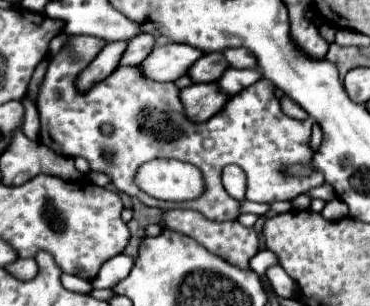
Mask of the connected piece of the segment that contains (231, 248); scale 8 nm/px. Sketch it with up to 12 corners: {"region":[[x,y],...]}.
{"region":[[165,211],[163,225],[227,263],[251,269],[259,233],[197,211]]}

